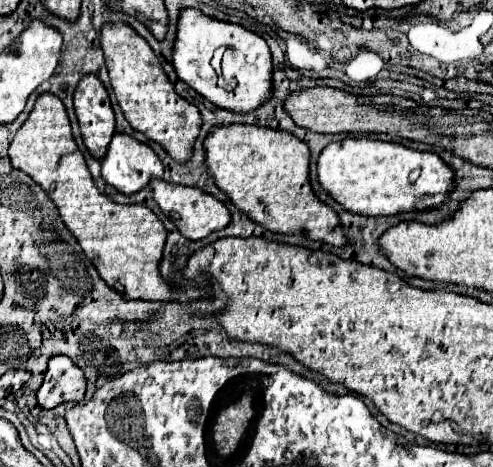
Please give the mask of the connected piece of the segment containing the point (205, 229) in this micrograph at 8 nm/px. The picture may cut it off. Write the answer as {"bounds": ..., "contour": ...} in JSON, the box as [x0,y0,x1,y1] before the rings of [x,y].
{"bounds":[150,179,230,241],"contour":[[[152,179],[150,187],[154,189],[154,199],[160,205],[160,209],[164,211],[164,215],[170,217],[176,223],[178,231],[190,241],[204,239],[210,233],[220,231],[230,223],[230,211],[226,209],[226,205],[222,201],[218,201],[210,193],[204,193],[194,187],[176,187],[176,185],[166,183],[162,179]]]}

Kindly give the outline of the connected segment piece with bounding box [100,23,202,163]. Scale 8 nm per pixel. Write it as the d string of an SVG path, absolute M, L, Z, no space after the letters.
M104 25L100 43L106 57L106 67L110 73L114 95L124 111L126 121L150 141L156 141L174 161L188 163L194 151L194 141L200 135L202 115L198 107L182 99L168 75L164 73L152 47L128 25Z

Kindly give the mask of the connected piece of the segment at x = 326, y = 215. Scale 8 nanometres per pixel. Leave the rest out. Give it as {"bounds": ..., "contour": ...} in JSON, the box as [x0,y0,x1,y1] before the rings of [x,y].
{"bounds":[204,125,348,247],"contour":[[[228,125],[214,127],[212,133],[204,141],[206,147],[206,165],[216,181],[216,185],[226,191],[226,195],[234,201],[234,205],[248,215],[252,221],[264,225],[270,231],[284,235],[304,235],[314,241],[324,241],[334,247],[342,247],[348,243],[344,235],[338,213],[324,205],[312,191],[310,185],[310,147],[300,141],[292,133],[284,133],[278,129],[258,127],[258,125]]]}

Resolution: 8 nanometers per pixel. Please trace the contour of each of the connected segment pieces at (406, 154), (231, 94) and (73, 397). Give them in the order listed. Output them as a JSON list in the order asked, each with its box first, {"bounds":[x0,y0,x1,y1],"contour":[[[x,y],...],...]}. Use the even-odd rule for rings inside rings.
[{"bounds":[318,139,456,215],"contour":[[[344,139],[324,147],[318,159],[318,179],[344,209],[360,215],[438,209],[456,189],[452,165],[444,163],[436,153],[372,139]]]},{"bounds":[174,9,272,113],"contour":[[[184,9],[180,11],[178,19],[178,37],[174,43],[174,67],[186,85],[190,85],[194,91],[198,91],[202,97],[206,97],[210,103],[234,111],[234,113],[248,113],[258,109],[264,101],[272,97],[272,55],[266,45],[266,41],[258,35],[252,33],[240,25],[234,23],[224,23],[216,21],[198,9]],[[228,45],[232,51],[224,55],[224,79],[236,79],[236,87],[232,91],[226,91],[218,85],[218,75],[210,65],[212,53]]]},{"bounds":[38,357,86,409],"contour":[[[52,357],[42,387],[38,389],[38,403],[44,409],[54,409],[66,401],[82,401],[86,393],[84,371],[68,357]]]}]

